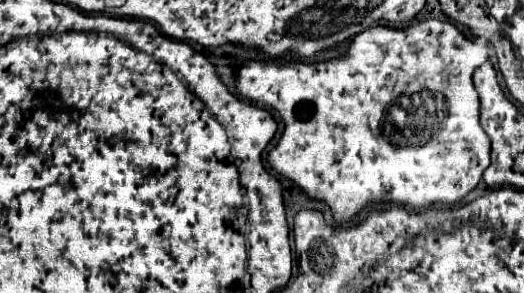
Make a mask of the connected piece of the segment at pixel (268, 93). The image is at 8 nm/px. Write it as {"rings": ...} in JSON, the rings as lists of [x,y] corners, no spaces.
{"rings":[[[437,19],[415,23],[415,25],[409,25],[407,29],[371,27],[353,39],[349,51],[343,57],[333,59],[333,61],[289,63],[289,65],[277,65],[275,61],[257,61],[257,73],[255,73],[255,61],[249,61],[247,65],[243,65],[237,71],[235,87],[241,95],[243,95],[243,87],[245,87],[245,97],[249,97],[261,105],[271,105],[281,115],[281,119],[285,123],[285,133],[283,133],[281,141],[269,153],[271,167],[277,173],[291,179],[293,183],[297,183],[311,199],[325,201],[335,215],[335,223],[343,223],[343,221],[351,221],[353,215],[369,203],[395,201],[395,203],[403,203],[403,205],[419,209],[419,207],[427,207],[435,201],[443,201],[443,203],[461,201],[469,191],[473,191],[477,187],[483,171],[489,167],[489,151],[491,149],[489,149],[489,137],[479,123],[479,97],[477,97],[471,77],[473,77],[473,71],[477,69],[477,65],[487,61],[487,53],[489,53],[489,47],[485,43],[467,41],[465,35],[461,31],[457,31],[455,25],[437,21]]]}

